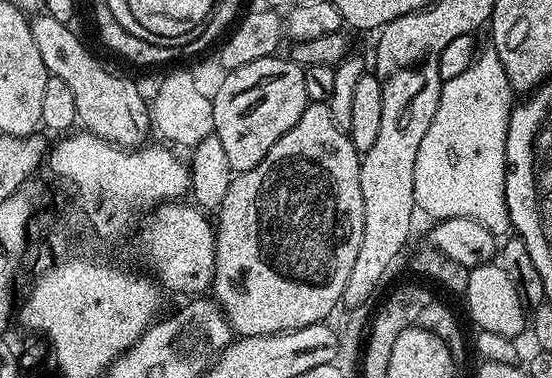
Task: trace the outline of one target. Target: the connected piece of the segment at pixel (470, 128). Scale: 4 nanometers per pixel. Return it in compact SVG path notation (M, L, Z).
M484 49L484 53L480 52L461 75L443 82L443 90L439 93L437 103L437 115L433 115L433 123L429 123L429 131L425 131L425 139L421 139L421 147L417 151L413 167L413 191L420 214L428 213L429 216L435 217L431 219L477 219L477 223L481 223L489 232L503 235L511 229L509 211L505 203L505 143L513 108L513 90L505 75L505 67L501 67L501 59L497 59L494 49Z

